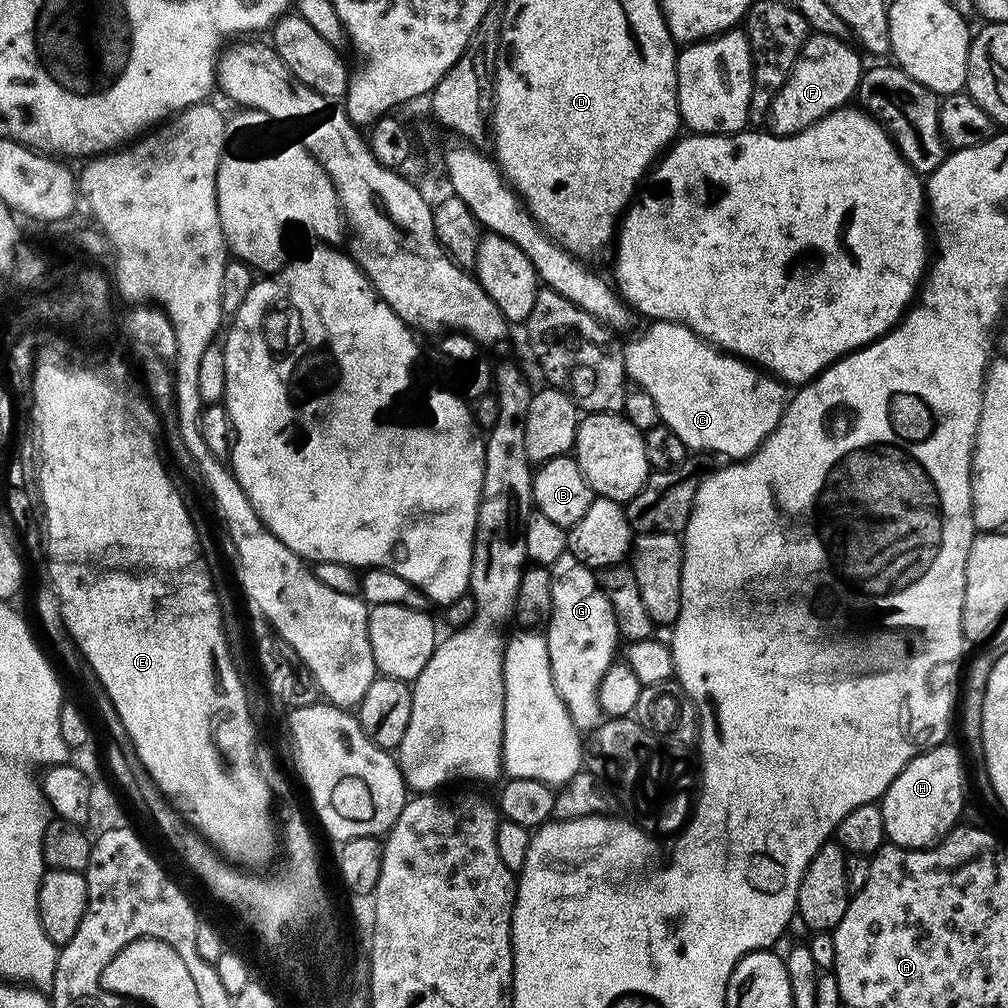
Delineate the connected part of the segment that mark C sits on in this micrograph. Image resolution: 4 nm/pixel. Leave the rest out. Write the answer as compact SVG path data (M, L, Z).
M659 320L649 325L640 338L623 345L623 373L627 373L641 391L652 396L659 419L674 430L691 451L712 450L732 460L751 456L780 424L788 401L787 387L776 377L759 370L757 365L709 344L684 324Z

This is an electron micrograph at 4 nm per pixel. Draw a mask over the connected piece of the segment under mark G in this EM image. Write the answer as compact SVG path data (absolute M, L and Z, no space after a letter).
M567 551L550 566L552 573L552 617L546 625L548 657L552 671L552 685L568 708L568 717L577 729L592 730L601 723L602 713L597 692L603 675L618 654L618 633L614 610L602 594L596 572L586 567L573 553Z

